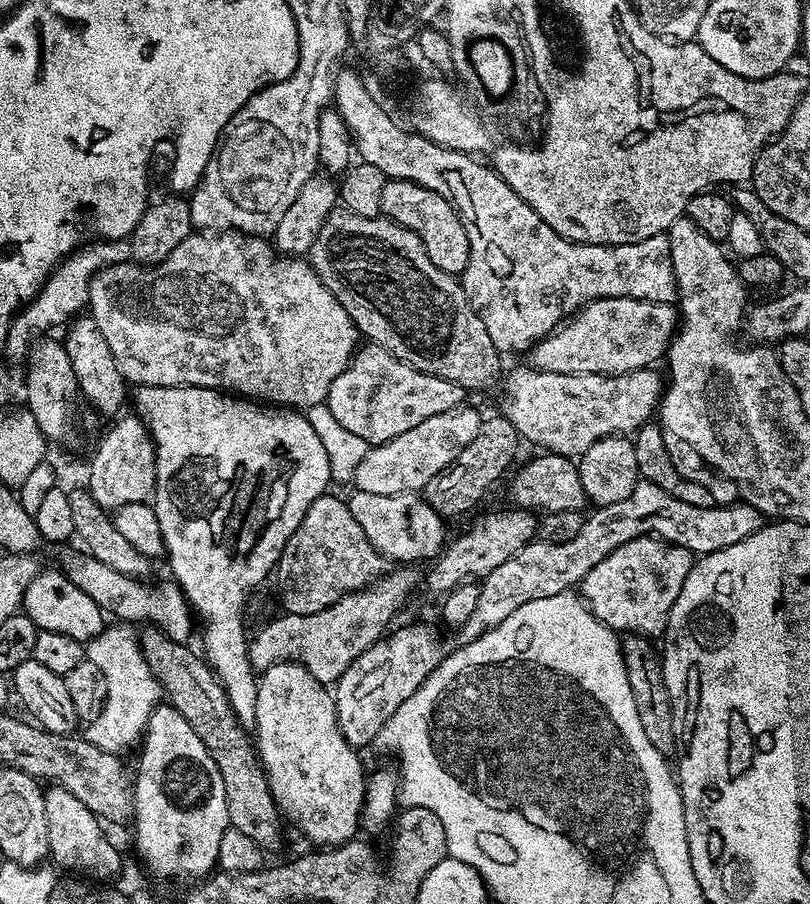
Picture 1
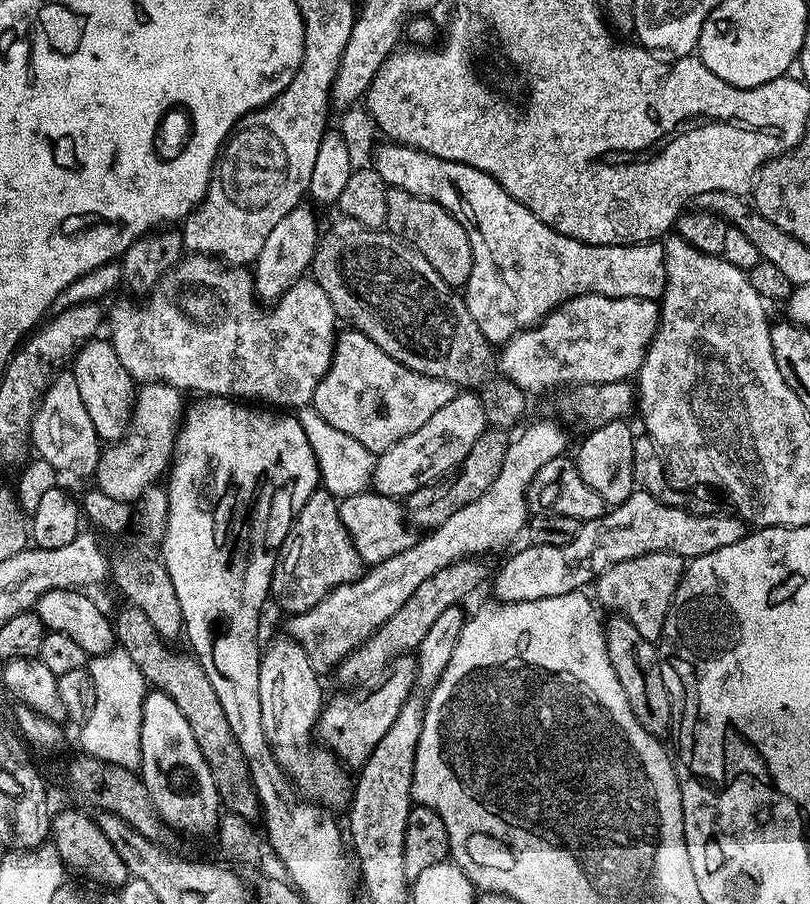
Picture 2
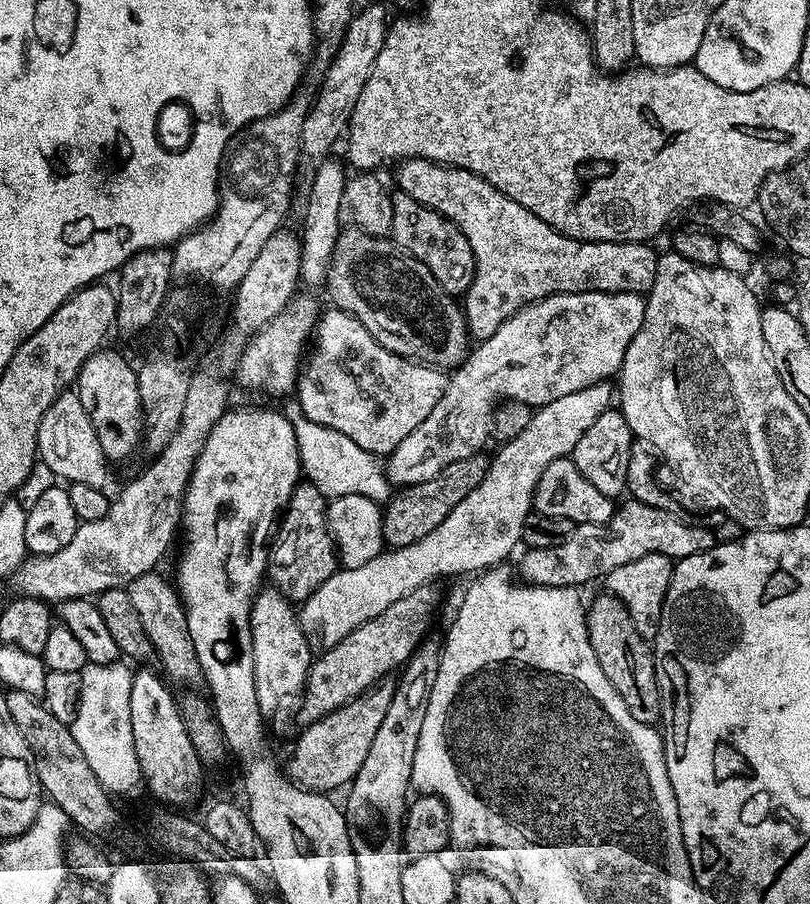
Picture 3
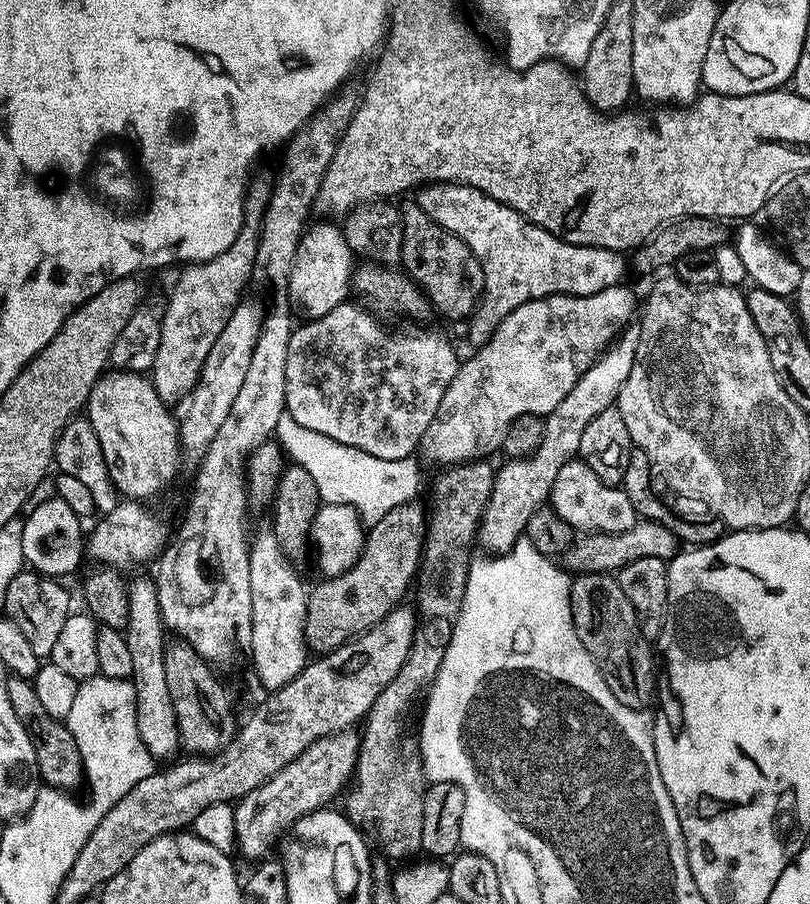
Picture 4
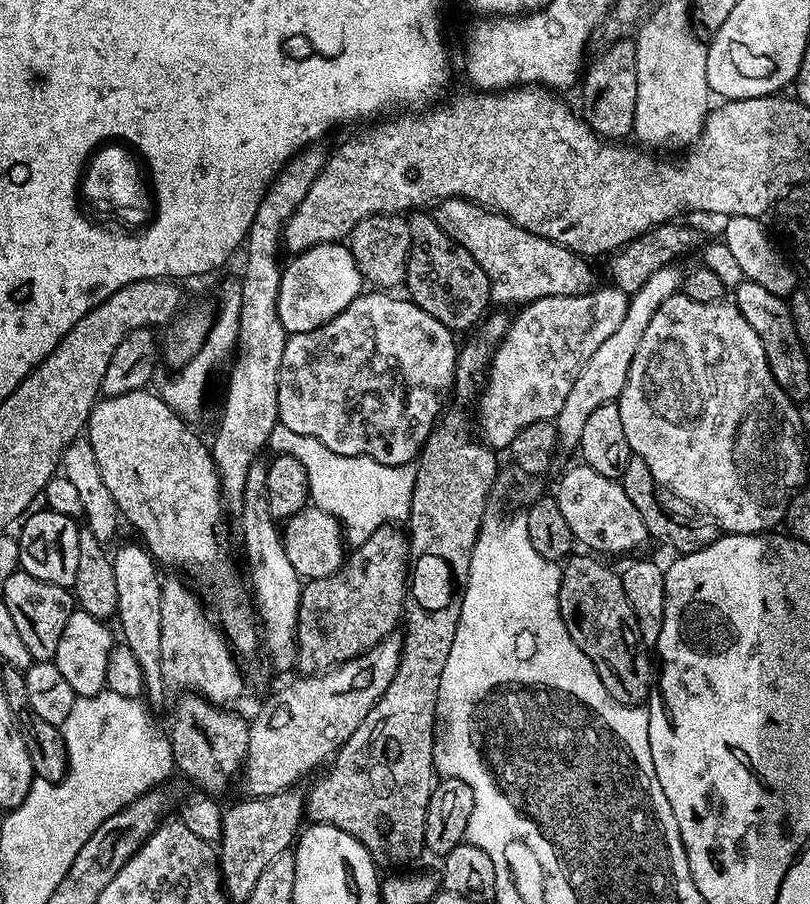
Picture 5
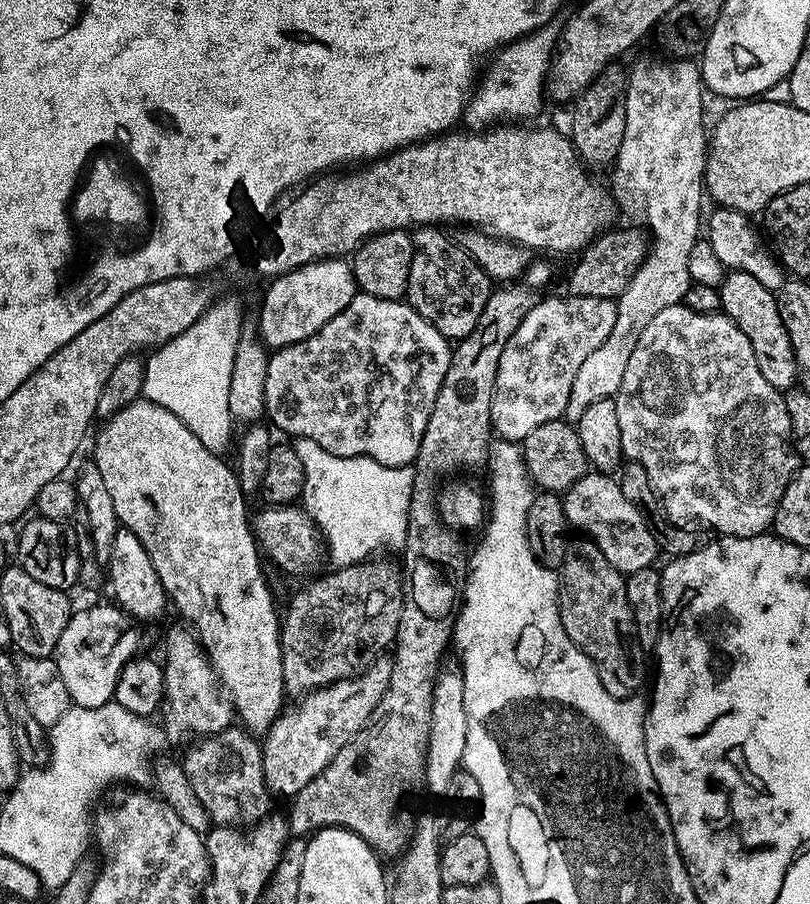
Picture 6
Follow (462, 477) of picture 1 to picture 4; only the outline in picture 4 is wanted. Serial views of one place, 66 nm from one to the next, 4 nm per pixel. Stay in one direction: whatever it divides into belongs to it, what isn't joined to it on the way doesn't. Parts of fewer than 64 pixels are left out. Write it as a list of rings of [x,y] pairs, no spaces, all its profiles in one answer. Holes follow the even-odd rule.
[[[418,503],[399,504],[394,506],[394,510],[390,510],[390,514],[382,514],[382,518],[371,521],[364,539],[364,549],[354,567],[346,570],[341,576],[321,579],[321,584],[309,591],[304,637],[313,653],[332,652],[335,648],[349,643],[367,628],[374,627],[382,618],[386,618],[388,612],[403,601],[400,599],[403,598],[404,591],[416,572],[416,566],[422,562],[424,538],[428,534],[426,508]]]

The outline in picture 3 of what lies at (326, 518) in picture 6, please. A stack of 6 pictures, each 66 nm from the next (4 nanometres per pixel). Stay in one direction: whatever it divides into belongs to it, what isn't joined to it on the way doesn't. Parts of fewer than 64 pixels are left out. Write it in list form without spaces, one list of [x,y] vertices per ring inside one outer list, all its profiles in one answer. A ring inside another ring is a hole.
[[[303,414],[297,415],[294,423],[300,451],[300,467],[307,483],[318,486],[318,490],[328,498],[362,494],[377,502],[389,499],[388,474],[385,465],[377,457],[362,450],[358,442],[350,442],[346,434],[338,434],[338,430],[330,430],[330,426],[322,426],[318,422],[310,422],[310,418]]]

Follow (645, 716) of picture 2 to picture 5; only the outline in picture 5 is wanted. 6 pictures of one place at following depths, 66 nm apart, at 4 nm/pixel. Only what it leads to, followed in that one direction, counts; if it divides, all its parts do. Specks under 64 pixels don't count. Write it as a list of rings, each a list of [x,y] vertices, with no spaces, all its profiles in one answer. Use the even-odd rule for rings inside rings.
[[[572,554],[567,557],[560,573],[560,613],[566,622],[566,630],[570,630],[570,638],[574,638],[578,650],[582,650],[582,654],[586,654],[586,658],[590,658],[590,662],[594,662],[594,666],[598,670],[598,678],[602,678],[602,686],[606,686],[608,693],[618,703],[643,705],[649,699],[654,688],[654,664],[653,661],[652,664],[648,661],[649,649],[645,648],[644,643],[640,641],[634,610],[630,610],[626,590],[622,590],[620,572],[617,569],[607,568],[600,561],[603,559],[597,558],[595,555],[576,555]]]

